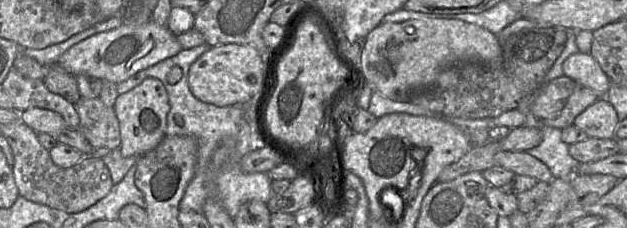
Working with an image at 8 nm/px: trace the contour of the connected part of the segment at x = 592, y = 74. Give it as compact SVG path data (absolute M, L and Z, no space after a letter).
M577 52L566 58L562 64L563 75L575 80L605 97L611 82L598 62L590 53Z

